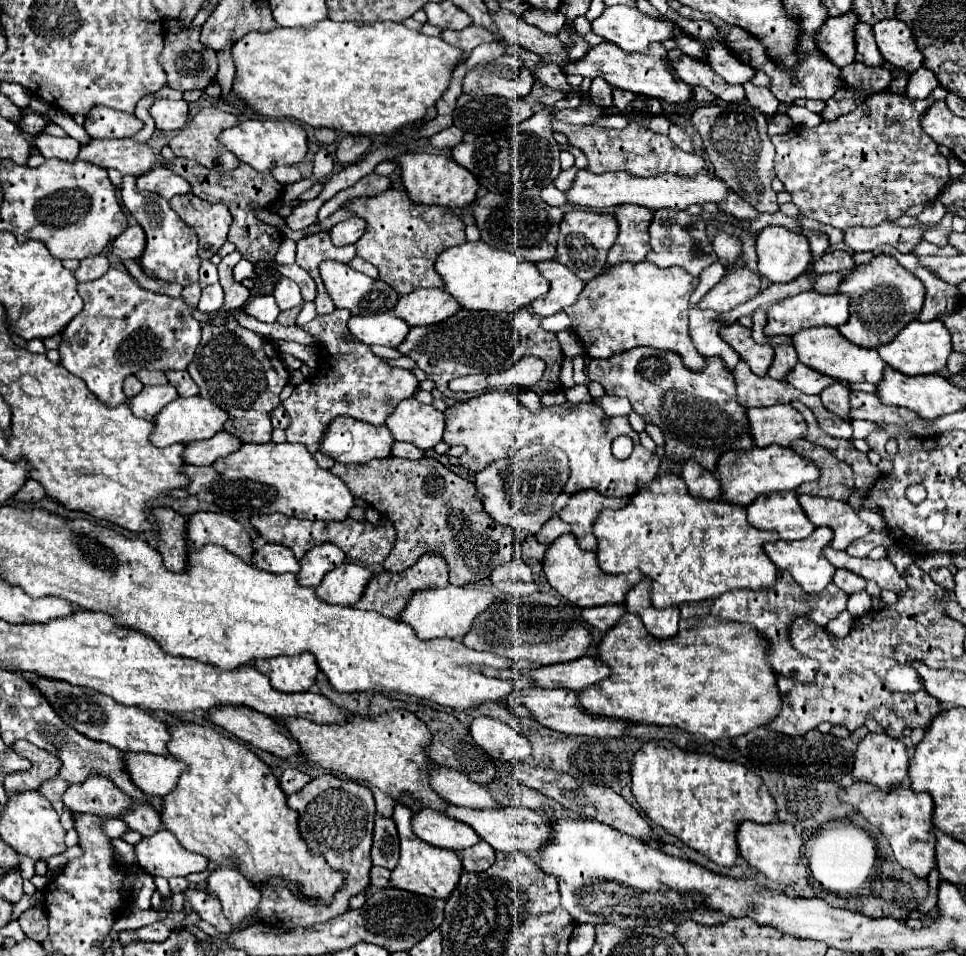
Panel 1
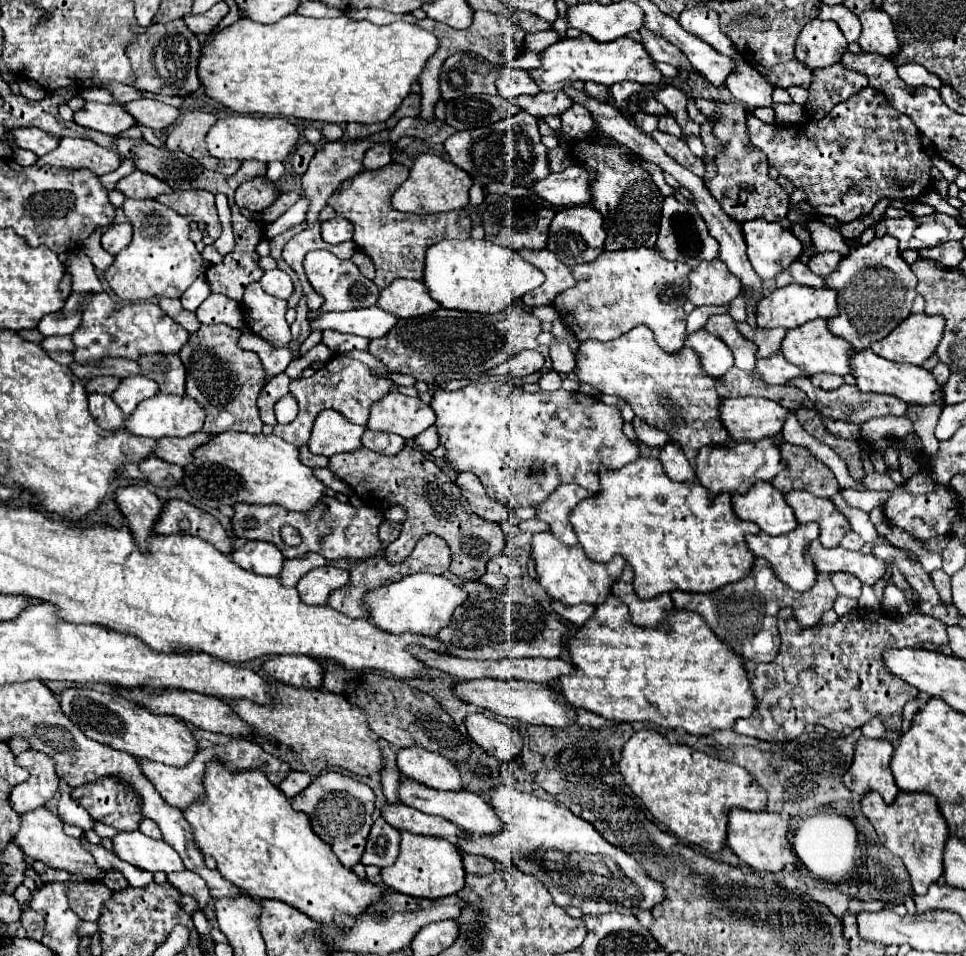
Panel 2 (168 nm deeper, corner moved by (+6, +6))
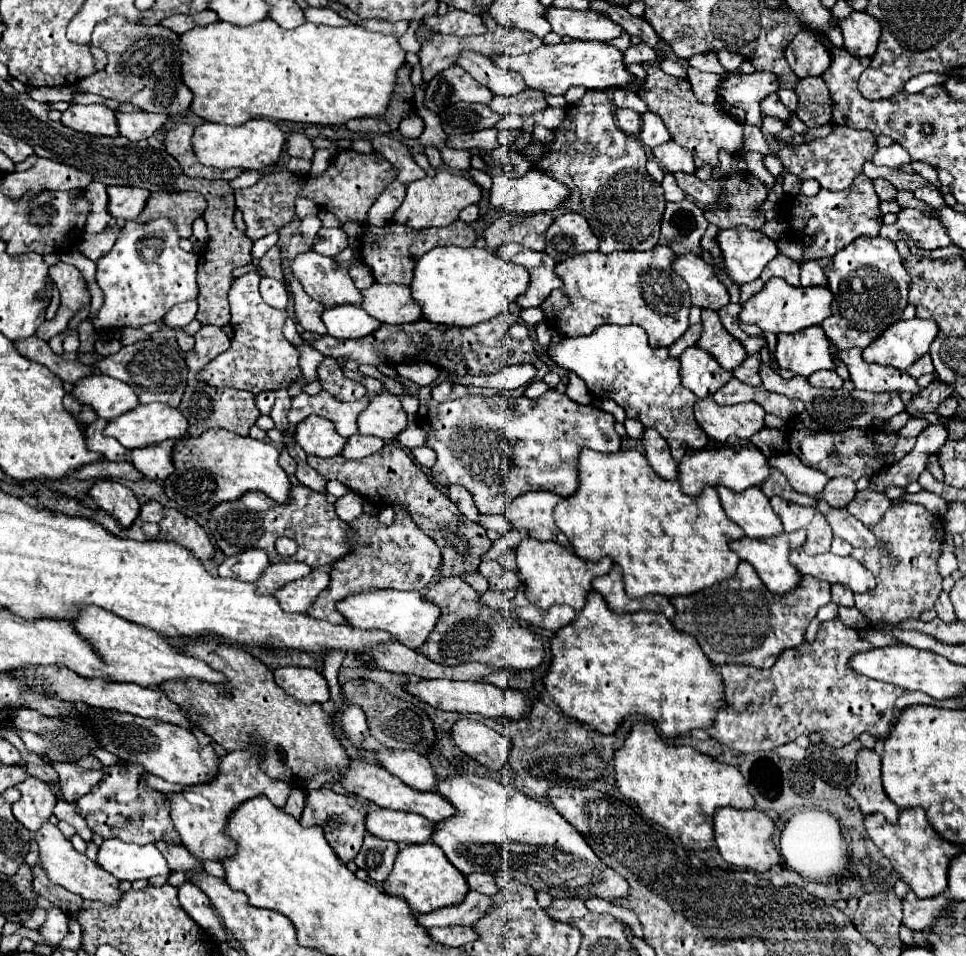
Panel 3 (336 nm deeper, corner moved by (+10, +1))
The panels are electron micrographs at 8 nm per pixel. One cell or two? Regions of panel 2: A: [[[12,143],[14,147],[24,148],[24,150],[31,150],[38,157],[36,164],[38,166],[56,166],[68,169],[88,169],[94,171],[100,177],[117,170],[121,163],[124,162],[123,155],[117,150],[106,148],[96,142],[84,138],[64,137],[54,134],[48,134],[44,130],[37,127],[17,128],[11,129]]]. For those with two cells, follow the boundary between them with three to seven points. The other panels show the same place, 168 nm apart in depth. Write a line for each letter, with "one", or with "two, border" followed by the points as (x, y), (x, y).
A: two, border (62, 139), (50, 152), (38, 157)

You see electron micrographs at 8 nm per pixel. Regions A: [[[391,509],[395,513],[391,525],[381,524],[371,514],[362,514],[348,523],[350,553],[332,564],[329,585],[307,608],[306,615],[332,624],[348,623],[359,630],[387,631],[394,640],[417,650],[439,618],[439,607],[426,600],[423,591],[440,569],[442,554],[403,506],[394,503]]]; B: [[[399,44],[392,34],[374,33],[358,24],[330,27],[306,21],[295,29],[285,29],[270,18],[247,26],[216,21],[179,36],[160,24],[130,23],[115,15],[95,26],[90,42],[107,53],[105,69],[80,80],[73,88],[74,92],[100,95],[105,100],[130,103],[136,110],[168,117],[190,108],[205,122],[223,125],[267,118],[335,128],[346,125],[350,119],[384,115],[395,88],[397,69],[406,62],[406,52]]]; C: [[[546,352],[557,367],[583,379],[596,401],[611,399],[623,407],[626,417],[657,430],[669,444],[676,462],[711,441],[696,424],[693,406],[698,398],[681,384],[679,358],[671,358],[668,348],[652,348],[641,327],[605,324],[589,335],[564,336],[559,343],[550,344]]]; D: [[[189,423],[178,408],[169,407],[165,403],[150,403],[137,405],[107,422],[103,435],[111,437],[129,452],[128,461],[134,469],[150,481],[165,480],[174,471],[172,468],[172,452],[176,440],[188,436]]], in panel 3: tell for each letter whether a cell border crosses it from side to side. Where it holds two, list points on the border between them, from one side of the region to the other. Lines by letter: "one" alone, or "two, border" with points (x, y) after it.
A: two, border (422, 592), (391, 588), (352, 592), (335, 605), (347, 622)
B: two, border (180, 36), (178, 38), (178, 65), (180, 79), (192, 94), (190, 107)
C: one
D: two, border (176, 439), (161, 440), (146, 446), (133, 448), (129, 453)

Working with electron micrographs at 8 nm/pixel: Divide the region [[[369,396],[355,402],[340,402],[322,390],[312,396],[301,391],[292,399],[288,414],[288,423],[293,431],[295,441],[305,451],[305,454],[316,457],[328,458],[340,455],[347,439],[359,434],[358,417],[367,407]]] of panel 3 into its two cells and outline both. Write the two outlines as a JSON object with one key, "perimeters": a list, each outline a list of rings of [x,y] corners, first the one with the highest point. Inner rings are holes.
{"perimeters":[[[[322,390],[317,395],[312,396],[301,391],[292,399],[288,414],[288,423],[293,428],[307,419],[311,415],[317,415],[324,419],[329,419],[337,433],[345,439],[352,435],[359,434],[358,417],[367,407],[369,396],[363,397],[355,402],[340,402]]],[[[311,415],[293,428],[295,441],[305,454],[328,458],[340,455],[347,439],[341,437],[333,423],[317,415]]]]}

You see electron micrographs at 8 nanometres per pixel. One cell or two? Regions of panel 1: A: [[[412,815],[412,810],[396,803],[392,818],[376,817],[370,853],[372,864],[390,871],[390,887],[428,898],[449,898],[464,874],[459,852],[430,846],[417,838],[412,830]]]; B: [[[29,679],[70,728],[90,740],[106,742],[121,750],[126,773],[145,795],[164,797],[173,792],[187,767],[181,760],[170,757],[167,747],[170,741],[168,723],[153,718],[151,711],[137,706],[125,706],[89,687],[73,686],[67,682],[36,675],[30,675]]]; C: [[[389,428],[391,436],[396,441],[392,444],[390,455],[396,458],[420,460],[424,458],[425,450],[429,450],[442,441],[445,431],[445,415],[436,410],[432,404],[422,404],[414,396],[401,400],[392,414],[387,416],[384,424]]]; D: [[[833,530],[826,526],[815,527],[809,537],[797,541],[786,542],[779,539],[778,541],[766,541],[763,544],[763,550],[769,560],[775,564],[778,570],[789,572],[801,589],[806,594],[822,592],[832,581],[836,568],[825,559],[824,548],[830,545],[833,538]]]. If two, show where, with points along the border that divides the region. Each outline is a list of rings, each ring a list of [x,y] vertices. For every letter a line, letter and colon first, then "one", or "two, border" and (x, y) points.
A: two, border (391, 819), (394, 821), (399, 838), (399, 857), (396, 865), (390, 871)
B: two, border (123, 754), (126, 751), (144, 751), (169, 757)
C: two, border (396, 441), (408, 441), (424, 451)
D: one

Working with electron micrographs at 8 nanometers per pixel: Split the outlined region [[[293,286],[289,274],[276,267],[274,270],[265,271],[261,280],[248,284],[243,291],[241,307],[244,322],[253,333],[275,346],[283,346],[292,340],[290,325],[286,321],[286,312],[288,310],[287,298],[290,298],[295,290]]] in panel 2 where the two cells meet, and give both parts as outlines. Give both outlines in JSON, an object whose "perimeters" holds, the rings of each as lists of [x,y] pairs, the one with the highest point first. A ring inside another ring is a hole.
{"perimeters":[[[[278,267],[274,270],[265,271],[261,280],[258,280],[258,282],[261,284],[261,287],[263,287],[264,292],[286,301],[295,290],[289,274]]],[[[258,281],[248,284],[243,294],[241,307],[250,330],[275,346],[290,343],[292,333],[286,321],[287,301],[264,292]]]]}

